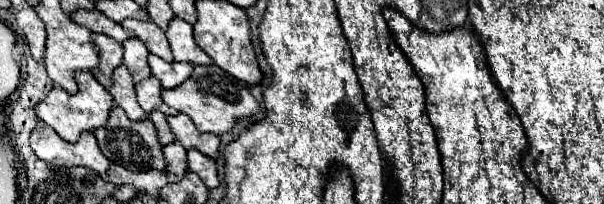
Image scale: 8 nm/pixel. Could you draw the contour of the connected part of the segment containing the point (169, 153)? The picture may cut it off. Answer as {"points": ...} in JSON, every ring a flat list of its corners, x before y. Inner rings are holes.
{"points":[[173,141,173,143,163,147,163,155,167,159,167,167,165,167,167,179,171,183,175,183,187,171,187,167,185,167,185,147,181,147,181,143]]}

